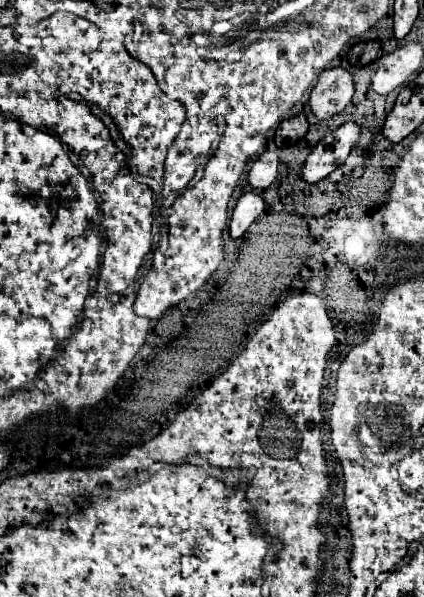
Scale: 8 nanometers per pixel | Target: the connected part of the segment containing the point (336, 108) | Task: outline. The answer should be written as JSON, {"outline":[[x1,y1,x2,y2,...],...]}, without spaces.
{"outline":[[343,66,327,68,311,90,311,110,317,118,331,118,351,102,353,92,355,82,349,70,345,70]]}

